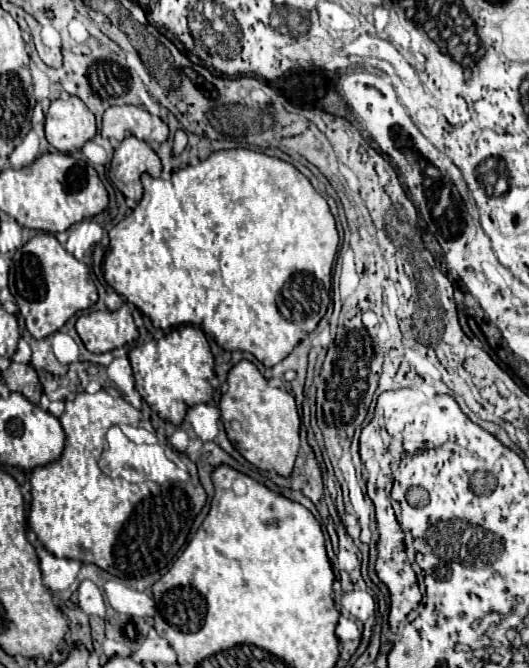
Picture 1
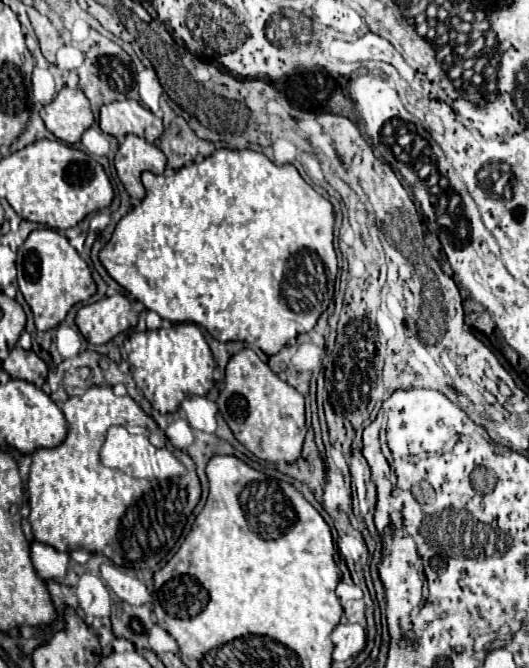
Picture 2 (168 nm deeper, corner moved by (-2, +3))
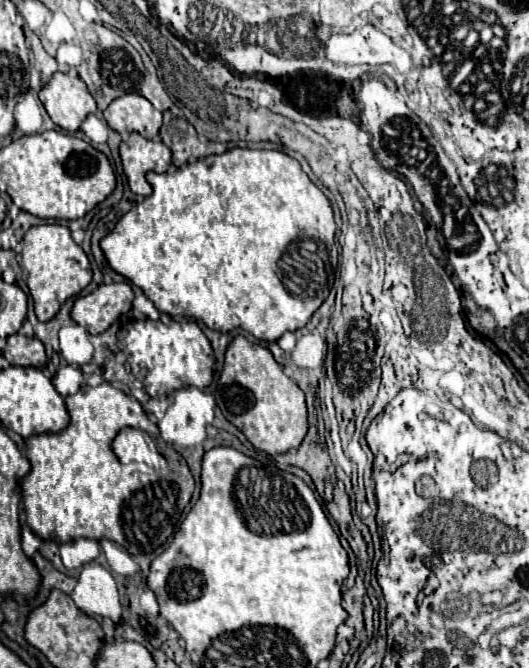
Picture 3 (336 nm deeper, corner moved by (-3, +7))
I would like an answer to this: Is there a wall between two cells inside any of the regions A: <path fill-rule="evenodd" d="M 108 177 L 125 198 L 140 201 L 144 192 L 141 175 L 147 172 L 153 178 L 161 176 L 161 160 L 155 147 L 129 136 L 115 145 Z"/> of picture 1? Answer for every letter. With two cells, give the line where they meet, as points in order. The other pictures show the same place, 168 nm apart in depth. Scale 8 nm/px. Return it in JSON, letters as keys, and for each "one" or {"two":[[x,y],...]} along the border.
{"A":"one"}

